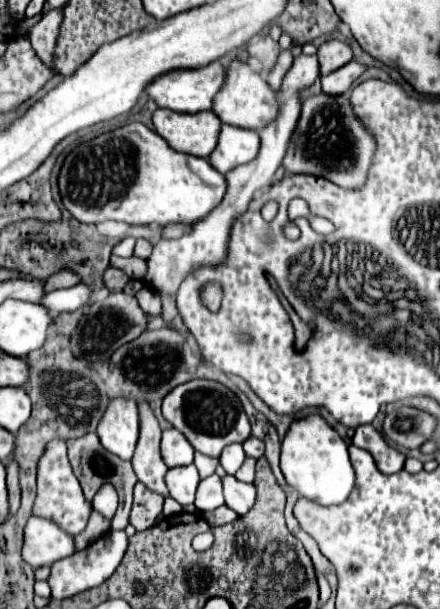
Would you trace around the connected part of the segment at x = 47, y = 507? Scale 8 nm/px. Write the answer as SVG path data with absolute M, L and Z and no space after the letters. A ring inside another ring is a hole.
M63 440L49 442L47 450L45 450L45 454L37 466L37 500L33 506L33 514L57 522L65 532L81 534L87 526L91 510L93 510L91 502L85 502L79 480L75 478L71 466L69 466L65 442Z

